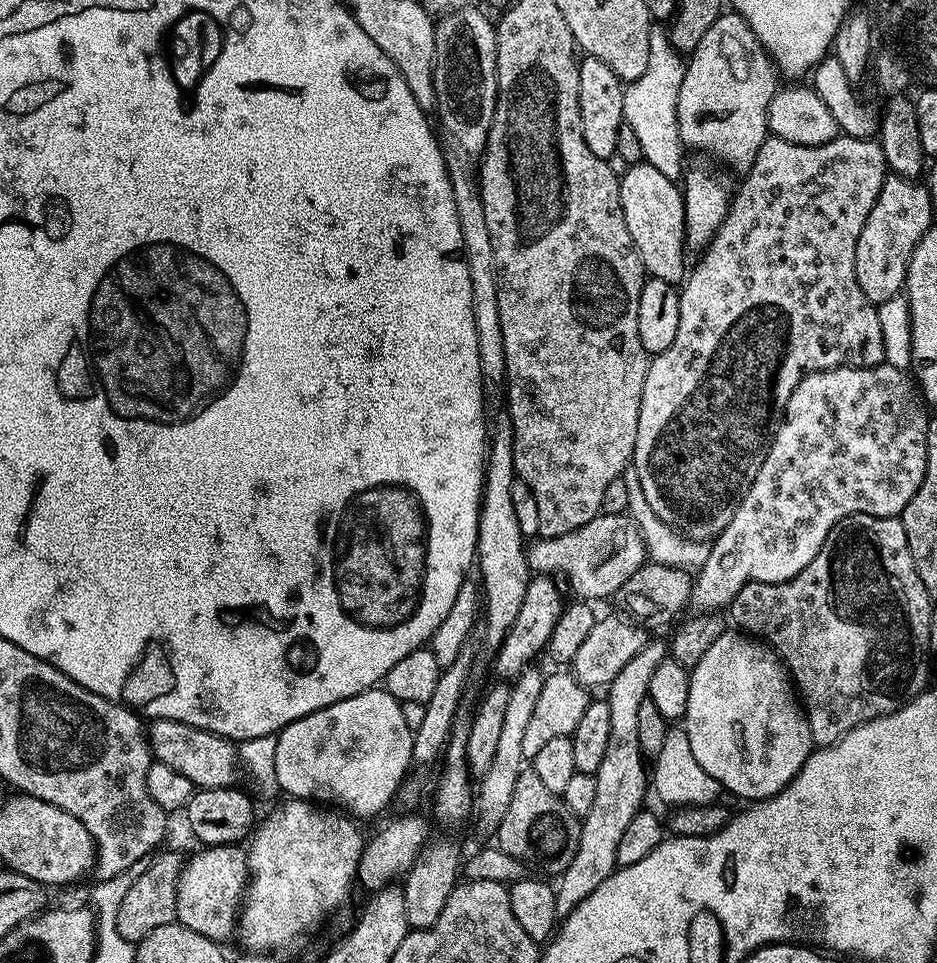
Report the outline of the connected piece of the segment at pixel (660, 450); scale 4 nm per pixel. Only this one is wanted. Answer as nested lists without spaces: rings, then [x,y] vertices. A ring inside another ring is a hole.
[[[769,135],[764,141],[762,147],[758,150],[758,154],[752,163],[752,169],[743,173],[740,189],[735,189],[734,195],[731,197],[728,213],[726,218],[720,224],[720,228],[714,234],[714,238],[708,243],[707,248],[699,253],[700,261],[696,264],[696,269],[687,273],[686,279],[683,281],[682,287],[679,289],[680,309],[678,310],[678,334],[674,334],[674,342],[670,342],[670,346],[666,350],[655,353],[648,361],[648,373],[646,374],[646,382],[642,386],[642,406],[638,414],[638,438],[636,439],[636,449],[632,455],[632,464],[638,470],[639,481],[642,484],[642,491],[646,494],[646,500],[649,502],[651,509],[658,518],[669,525],[669,527],[679,532],[681,536],[690,540],[699,540],[701,542],[711,542],[720,535],[722,530],[726,530],[726,526],[730,522],[730,518],[734,518],[734,514],[738,510],[738,506],[743,502],[744,496],[750,490],[750,486],[754,482],[754,478],[758,474],[758,470],[762,466],[762,462],[768,453],[768,446],[772,442],[774,429],[783,413],[786,402],[790,398],[790,394],[794,394],[794,390],[798,386],[798,382],[802,382],[802,378],[810,372],[822,372],[825,368],[873,368],[875,364],[885,363],[884,358],[884,339],[882,338],[882,326],[880,325],[880,313],[877,305],[870,303],[866,298],[866,294],[862,294],[862,286],[858,286],[858,278],[854,274],[854,250],[858,242],[858,234],[862,234],[862,226],[866,226],[866,218],[870,214],[870,210],[874,206],[874,202],[878,198],[878,190],[882,190],[882,182],[889,176],[888,163],[882,154],[882,146],[879,139],[864,139],[862,137],[850,137],[846,135],[835,136],[830,142],[826,142],[822,146],[798,146],[786,142],[782,138]]]

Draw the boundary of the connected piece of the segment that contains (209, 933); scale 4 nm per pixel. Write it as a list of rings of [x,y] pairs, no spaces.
[[[213,844],[199,849],[192,857],[183,861],[178,878],[178,898],[176,899],[176,920],[194,934],[202,934],[217,942],[233,939],[238,928],[240,910],[248,890],[248,854],[240,844]]]

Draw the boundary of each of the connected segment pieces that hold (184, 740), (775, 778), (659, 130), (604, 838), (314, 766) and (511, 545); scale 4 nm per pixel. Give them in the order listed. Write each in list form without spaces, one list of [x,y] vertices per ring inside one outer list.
[[[153,719],[147,725],[150,751],[159,763],[178,770],[197,789],[231,788],[242,776],[242,765],[237,745],[226,736],[207,732],[204,728],[195,728],[186,722],[177,720]]]
[[[725,630],[718,642],[702,654],[690,675],[686,727],[694,758],[698,758],[702,770],[717,780],[721,789],[733,791],[744,802],[769,800],[781,792],[814,751],[808,718],[783,660],[767,644],[743,631]]]
[[[653,27],[650,34],[650,58],[646,58],[642,78],[631,81],[624,89],[624,122],[642,145],[643,163],[654,166],[666,178],[679,181],[686,163],[678,134],[678,90],[682,90],[686,60],[672,45],[669,33],[660,28],[663,27]]]
[[[653,639],[645,644],[644,649],[626,666],[622,666],[618,678],[607,685],[606,699],[610,706],[610,743],[606,745],[606,754],[602,757],[602,766],[598,766],[595,777],[598,782],[598,791],[594,794],[594,806],[590,806],[590,814],[582,817],[580,825],[580,845],[578,854],[574,854],[574,862],[566,866],[566,870],[560,873],[555,881],[556,889],[556,914],[563,918],[571,914],[610,874],[616,871],[616,855],[618,854],[618,842],[622,833],[626,830],[630,818],[641,811],[644,800],[644,791],[650,788],[650,772],[644,763],[646,757],[638,746],[638,705],[648,695],[650,677],[654,675],[654,669],[658,662],[666,659],[666,644]]]
[[[377,686],[320,708],[281,728],[277,735],[277,753],[274,754],[280,792],[309,802],[337,800],[345,813],[356,818],[378,815],[391,800],[397,799],[400,786],[407,777],[404,775],[412,764],[412,731],[406,726],[406,718],[402,718],[400,705],[399,700]]]
[[[500,414],[496,420],[496,429],[491,429],[490,439],[486,444],[486,461],[484,470],[484,490],[480,500],[480,520],[476,535],[476,560],[480,564],[480,580],[484,583],[482,592],[482,620],[484,616],[484,644],[489,650],[499,648],[506,638],[510,626],[514,626],[514,618],[518,618],[518,610],[522,610],[522,598],[526,598],[526,586],[530,579],[526,538],[522,530],[518,530],[518,518],[514,515],[514,482],[518,479],[514,470],[514,430],[510,418]]]

